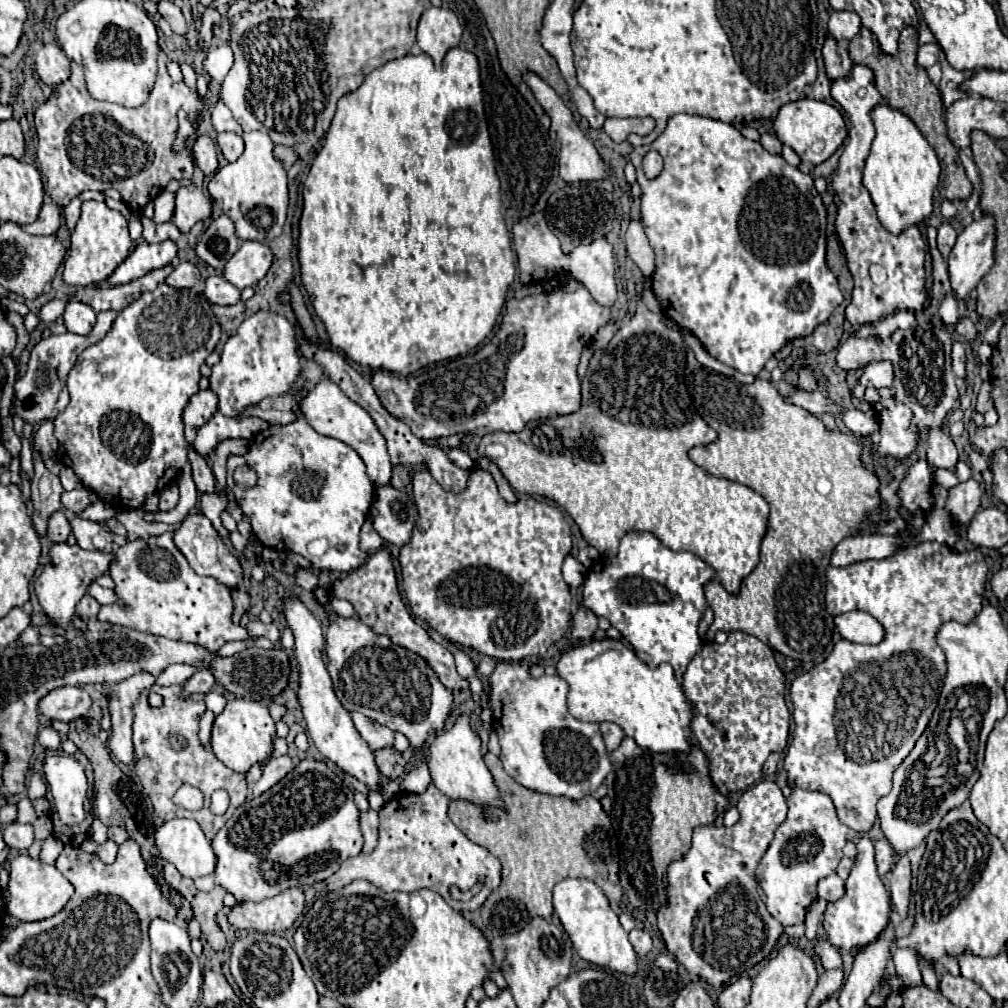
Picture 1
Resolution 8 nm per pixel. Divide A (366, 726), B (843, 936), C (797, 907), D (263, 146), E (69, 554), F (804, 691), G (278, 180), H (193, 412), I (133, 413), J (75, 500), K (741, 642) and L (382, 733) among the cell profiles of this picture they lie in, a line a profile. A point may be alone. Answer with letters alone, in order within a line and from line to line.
A L
B
C
D G
E
F
H
I
J
K

